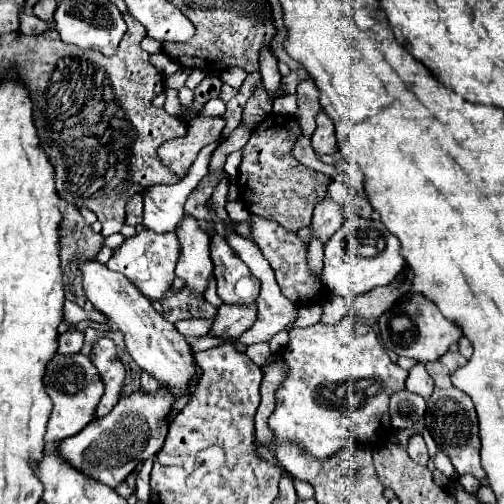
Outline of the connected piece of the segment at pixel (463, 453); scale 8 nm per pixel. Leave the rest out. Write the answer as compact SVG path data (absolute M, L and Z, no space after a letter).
M446 352L442 358L438 358L436 362L426 364L428 374L434 380L434 392L428 398L428 408L426 408L426 428L432 434L436 446L450 458L450 462L456 468L456 474L472 474L476 476L480 482L486 482L486 472L480 466L480 438L478 438L478 416L474 410L474 404L470 400L468 394L464 394L462 390L454 388L450 382L450 376L454 370L458 370L460 366L464 366L468 360L456 352Z

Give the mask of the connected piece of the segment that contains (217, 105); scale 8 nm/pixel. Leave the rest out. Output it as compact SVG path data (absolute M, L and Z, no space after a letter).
M216 96L216 98L212 98L212 100L208 100L208 102L204 104L200 116L210 116L210 118L214 118L214 116L224 116L224 112L226 112L226 102Z

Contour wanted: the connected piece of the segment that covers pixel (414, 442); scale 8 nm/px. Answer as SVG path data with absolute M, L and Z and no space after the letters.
M416 434L416 436L412 436L410 438L410 442L408 442L408 454L410 454L410 458L416 462L416 464L420 464L420 466L426 466L428 464L428 460L430 460L430 454L428 454L428 448L426 448L426 442L424 442L424 438L420 436L420 434Z

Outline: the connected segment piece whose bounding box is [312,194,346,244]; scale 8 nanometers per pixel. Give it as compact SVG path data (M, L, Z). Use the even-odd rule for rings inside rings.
M326 194L324 200L314 208L312 230L326 244L328 238L344 224L344 220L344 210L340 210L340 206L336 206L336 202L332 202L332 198Z

